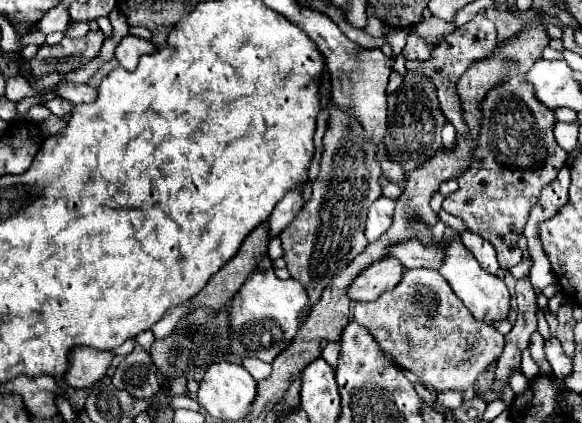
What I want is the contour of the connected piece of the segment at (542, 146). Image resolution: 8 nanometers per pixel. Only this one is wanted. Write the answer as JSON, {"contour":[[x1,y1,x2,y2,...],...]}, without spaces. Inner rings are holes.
{"contour":[[512,73,504,85,492,89,484,99,482,129,472,163,468,171,456,179,460,189,448,195,442,203,442,209,462,219,470,233,476,233,494,245,500,267,504,269,522,261,518,233,524,231,528,213,538,201,540,191,552,183,558,171,566,165,566,151,556,143,552,133,554,123,554,113,532,97,528,79],[524,127,532,129,524,131]]}

